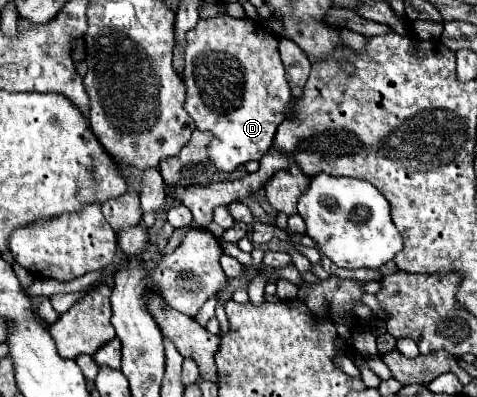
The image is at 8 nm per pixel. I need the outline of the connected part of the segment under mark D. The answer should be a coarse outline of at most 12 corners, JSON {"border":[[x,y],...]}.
{"border":[[187,34],[185,110],[217,172],[261,160],[293,100],[277,36]]}

